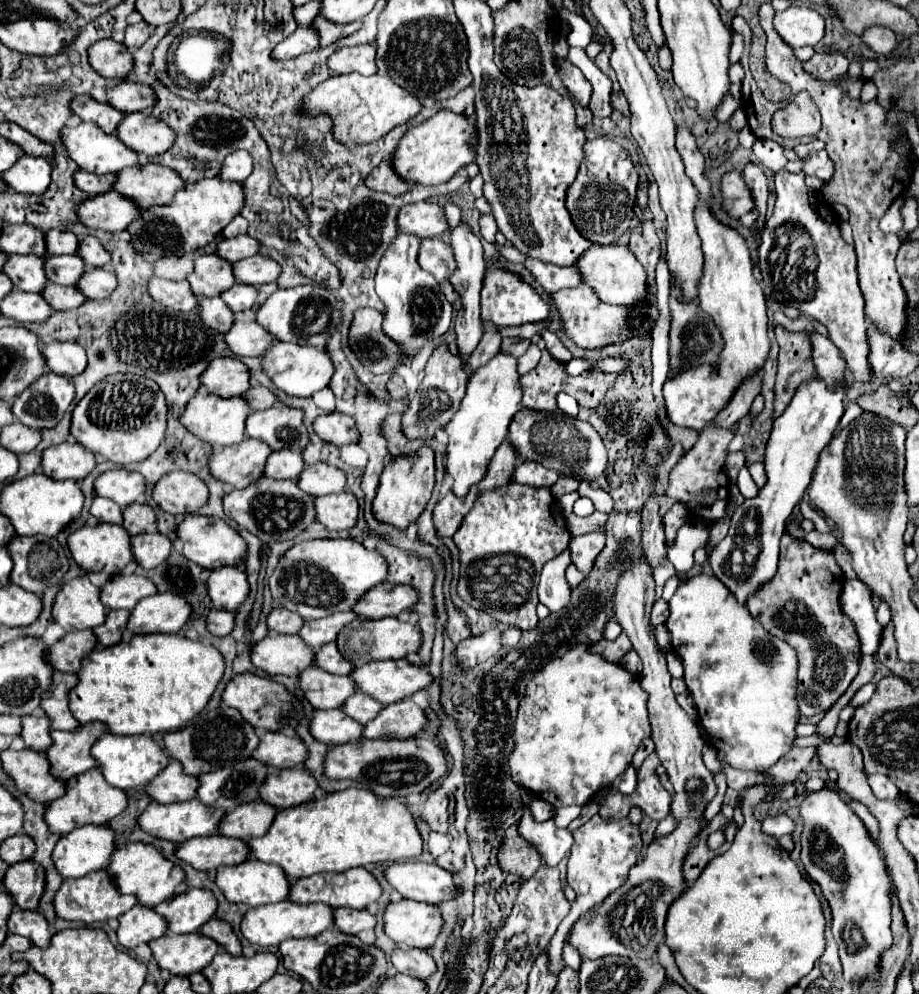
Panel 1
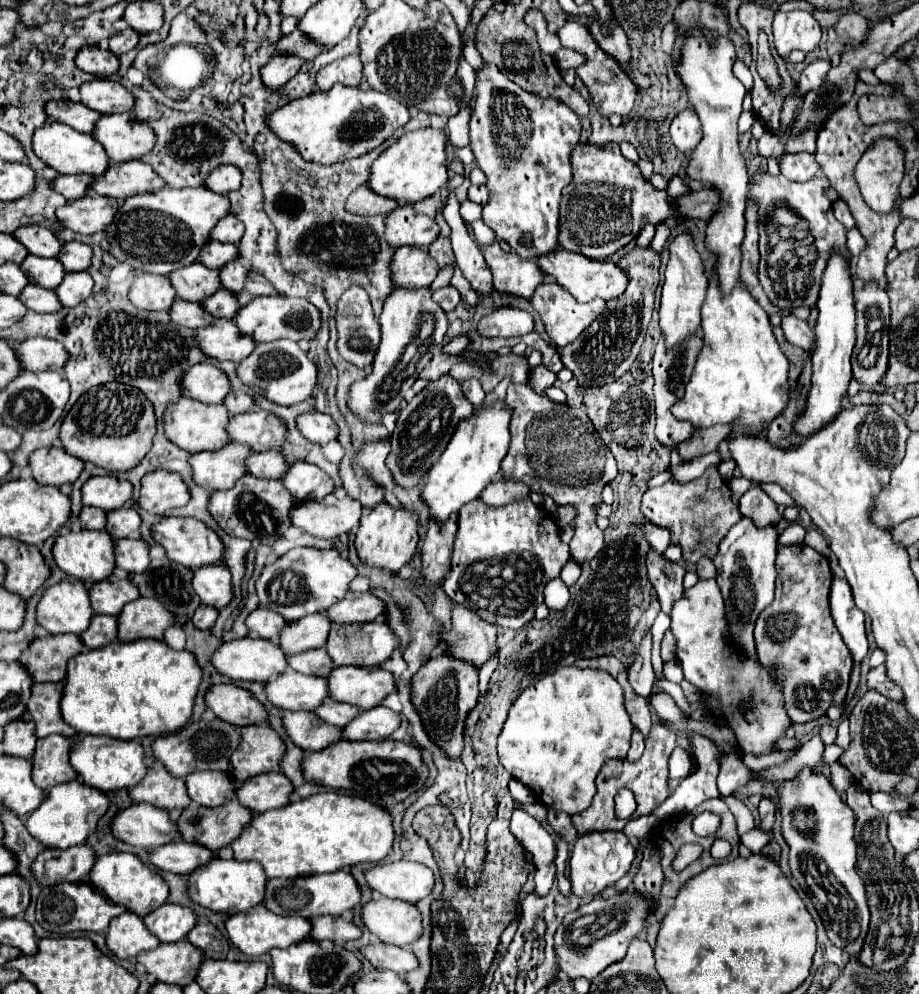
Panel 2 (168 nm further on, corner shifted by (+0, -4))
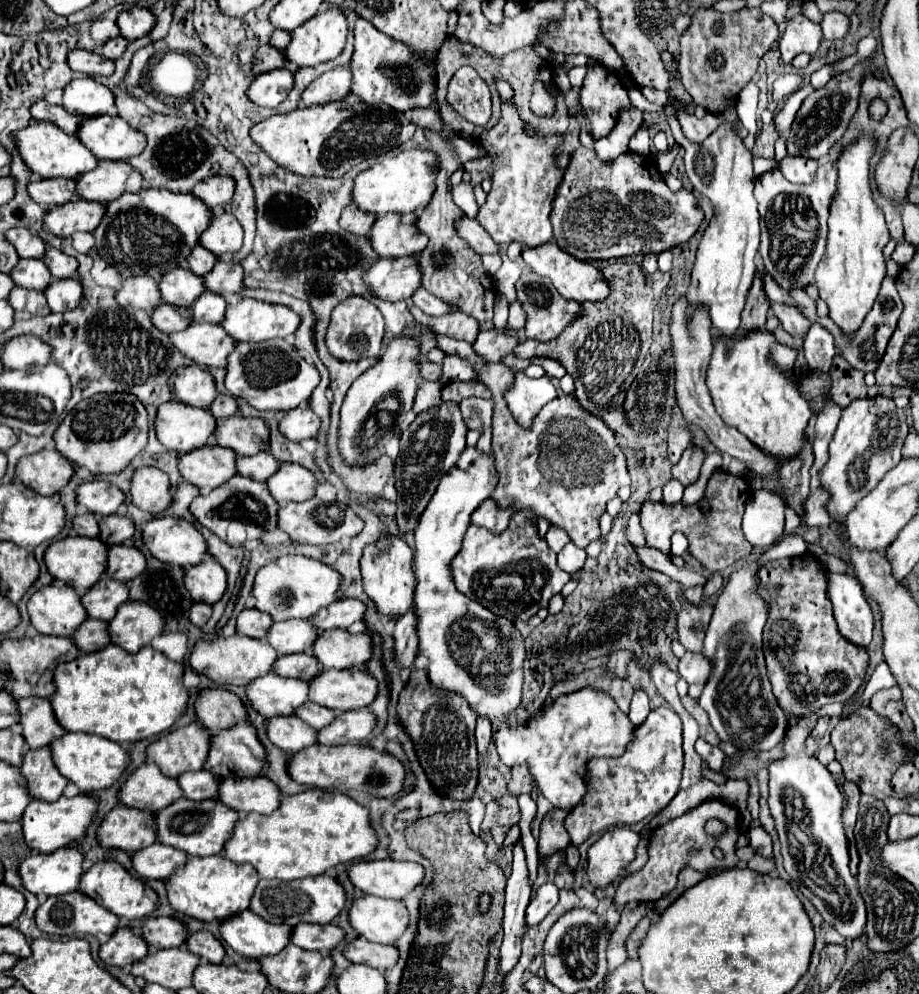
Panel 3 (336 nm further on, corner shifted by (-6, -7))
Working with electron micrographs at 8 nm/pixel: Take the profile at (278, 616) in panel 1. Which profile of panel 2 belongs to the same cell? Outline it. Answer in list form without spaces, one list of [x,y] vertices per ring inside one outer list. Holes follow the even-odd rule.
[[[258,607],[246,617],[244,623],[246,623],[250,635],[262,637],[262,639],[274,639],[274,637],[278,637],[278,633],[286,621],[280,615],[276,615],[274,611]]]

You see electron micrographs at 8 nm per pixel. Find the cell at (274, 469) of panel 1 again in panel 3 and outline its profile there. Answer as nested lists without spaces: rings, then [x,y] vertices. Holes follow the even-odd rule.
[[[266,450],[262,454],[250,456],[250,458],[238,458],[236,460],[236,470],[238,474],[252,478],[256,482],[266,482],[274,472],[278,472],[280,462]]]

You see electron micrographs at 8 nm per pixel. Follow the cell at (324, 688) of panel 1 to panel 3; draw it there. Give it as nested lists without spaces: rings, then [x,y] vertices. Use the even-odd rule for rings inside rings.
[[[274,672],[256,678],[246,686],[248,698],[252,706],[266,718],[272,716],[290,716],[308,702],[308,682],[302,682],[298,678],[282,678]]]

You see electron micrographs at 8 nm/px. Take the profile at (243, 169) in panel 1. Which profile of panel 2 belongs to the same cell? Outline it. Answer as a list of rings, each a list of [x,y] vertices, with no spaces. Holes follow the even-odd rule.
[[[220,165],[208,175],[204,187],[208,187],[214,193],[228,195],[230,191],[236,191],[240,183],[242,183],[242,175],[234,165]]]

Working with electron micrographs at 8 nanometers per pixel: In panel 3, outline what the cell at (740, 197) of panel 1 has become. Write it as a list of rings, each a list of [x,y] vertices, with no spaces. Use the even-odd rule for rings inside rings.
[[[580,146],[576,154],[570,156],[562,186],[558,188],[558,194],[554,198],[554,210],[550,218],[554,226],[554,240],[562,250],[576,256],[578,260],[606,260],[632,256],[638,252],[660,254],[662,250],[674,248],[676,244],[690,240],[698,232],[704,220],[704,212],[692,192],[688,192],[686,188],[672,192],[666,186],[650,156],[628,152],[618,156],[610,166],[606,166],[602,164],[602,160],[598,160],[594,150]]]

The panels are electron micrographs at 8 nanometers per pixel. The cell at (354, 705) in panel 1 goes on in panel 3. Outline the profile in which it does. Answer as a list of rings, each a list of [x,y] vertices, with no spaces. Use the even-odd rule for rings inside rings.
[[[306,702],[306,706],[302,706],[302,710],[298,710],[296,716],[302,718],[304,722],[308,722],[310,726],[314,726],[316,730],[320,730],[320,728],[328,726],[338,716],[338,712],[334,712],[326,706],[314,704],[314,702]]]

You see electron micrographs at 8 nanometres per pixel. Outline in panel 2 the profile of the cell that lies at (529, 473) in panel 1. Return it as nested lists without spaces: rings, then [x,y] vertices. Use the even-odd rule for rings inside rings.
[[[494,481],[490,483],[482,493],[480,493],[480,501],[484,501],[488,507],[504,507],[508,503],[514,503],[518,499],[528,497],[530,489],[522,483],[516,481]]]

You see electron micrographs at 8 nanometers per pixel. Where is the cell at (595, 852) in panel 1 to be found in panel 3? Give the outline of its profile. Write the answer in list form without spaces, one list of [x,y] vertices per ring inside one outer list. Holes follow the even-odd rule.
[[[612,828],[588,848],[586,874],[594,888],[606,888],[622,876],[622,870],[636,858],[640,836],[630,828]]]

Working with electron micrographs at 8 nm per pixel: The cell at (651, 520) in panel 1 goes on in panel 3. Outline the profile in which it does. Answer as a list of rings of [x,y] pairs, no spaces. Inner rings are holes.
[[[682,596],[682,610],[678,612],[678,640],[686,646],[690,652],[700,652],[704,646],[706,626],[712,616],[712,608],[702,608],[690,604]]]

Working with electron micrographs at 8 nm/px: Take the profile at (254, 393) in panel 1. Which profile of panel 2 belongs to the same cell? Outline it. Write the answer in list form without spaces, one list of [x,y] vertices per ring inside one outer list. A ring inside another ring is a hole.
[[[230,391],[230,395],[224,399],[224,405],[230,415],[240,415],[240,413],[246,413],[248,409],[252,409],[254,401],[250,395],[246,395],[242,391]]]

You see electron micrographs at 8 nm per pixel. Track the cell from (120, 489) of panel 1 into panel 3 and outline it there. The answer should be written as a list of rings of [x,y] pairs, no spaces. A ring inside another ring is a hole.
[[[94,480],[94,482],[84,482],[82,486],[76,488],[76,500],[94,514],[110,516],[118,510],[120,504],[124,504],[126,494],[110,482]]]

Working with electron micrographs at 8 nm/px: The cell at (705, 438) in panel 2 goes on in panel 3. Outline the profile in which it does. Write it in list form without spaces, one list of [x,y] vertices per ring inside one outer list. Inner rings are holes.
[[[690,446],[684,450],[680,462],[672,468],[672,478],[680,480],[684,486],[692,484],[700,476],[700,468],[706,460],[706,452],[700,446]]]

